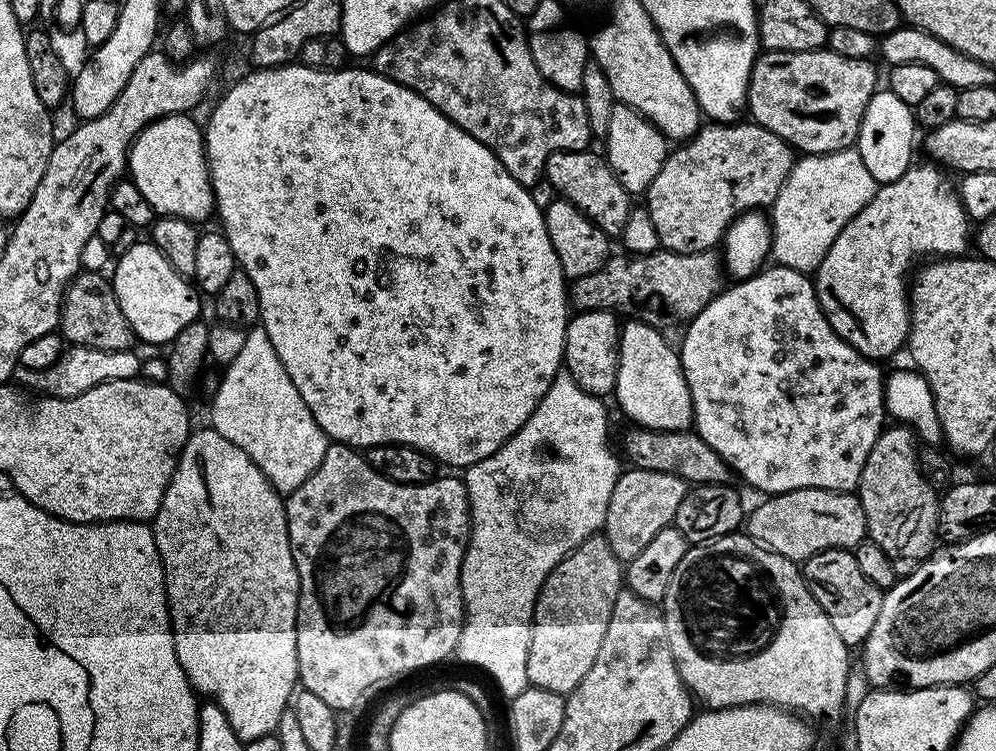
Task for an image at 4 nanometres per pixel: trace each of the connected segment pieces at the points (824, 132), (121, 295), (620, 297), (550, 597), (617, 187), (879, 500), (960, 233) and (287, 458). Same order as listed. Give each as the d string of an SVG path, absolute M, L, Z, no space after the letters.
M821 50L819 52L770 52L765 51L757 55L755 64L752 65L752 77L748 79L748 98L746 101L746 112L751 123L778 134L786 143L792 145L793 149L800 154L823 154L826 152L843 152L851 149L856 142L856 135L860 129L860 119L870 102L870 98L878 90L876 84L876 72L871 68L868 60L851 60L845 56L838 55L831 50Z
M136 243L126 254L119 256L115 266L116 273L110 276L112 289L137 341L168 346L184 326L190 326L198 320L201 315L201 293L185 277L176 273L174 266L170 266L155 244Z
M661 250L651 256L619 255L609 255L606 263L594 274L571 281L570 300L577 309L589 312L602 308L624 318L641 320L652 328L668 330L679 320L687 322L694 319L721 291L722 260L715 251Z
M600 534L583 540L549 574L540 587L538 602L541 608L531 621L532 641L528 651L528 682L531 687L561 694L575 690L598 657L621 589L622 562L614 550L610 550L610 542Z
M592 150L550 154L546 165L546 180L563 199L570 201L609 238L616 238L624 231L626 218L632 213L634 201L630 193L618 182L607 163L597 153L596 156Z
M889 427L881 435L878 443L872 447L872 452L860 475L858 495L862 510L866 514L866 526L871 543L882 546L882 550L886 550L886 554L892 559L893 564L901 569L911 570L927 560L937 547L936 516L939 517L941 511L937 489L928 485L920 472L917 449L912 449L911 442L904 440L905 429L903 427L892 427L896 428L890 429L891 427Z
M909 170L889 184L877 187L870 202L834 238L828 253L816 267L814 283L820 309L830 322L830 326L854 350L861 352L870 360L884 362L887 356L905 347L908 338L910 302L906 297L904 279L908 276L908 267L919 256L924 258L960 258L970 248L970 221L964 210L955 187L939 188L932 184L929 188L919 188L915 184L915 171Z
M249 327L246 333L245 346L223 371L224 380L222 376L216 385L214 427L222 438L230 438L238 450L246 450L277 492L287 494L298 490L318 470L330 441L306 402L302 402L298 386L290 382L290 374L286 374L286 366L282 366L263 327Z

